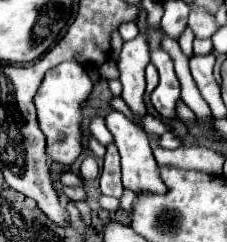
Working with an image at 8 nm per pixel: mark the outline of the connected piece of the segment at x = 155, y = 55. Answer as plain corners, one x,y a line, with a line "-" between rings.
156,36
152,44
152,62
160,72
160,84
152,92
152,104
164,118
172,120
176,118
176,102
180,100
180,82
174,72
172,58
160,50

